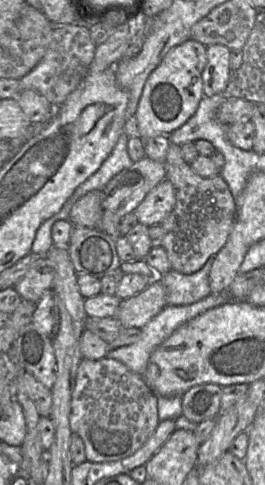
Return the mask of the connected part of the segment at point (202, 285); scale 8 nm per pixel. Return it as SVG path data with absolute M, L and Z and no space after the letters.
M214 256L193 274L183 274L171 269L160 275L159 278L166 290L167 305L189 305L210 295L209 272L213 261Z

